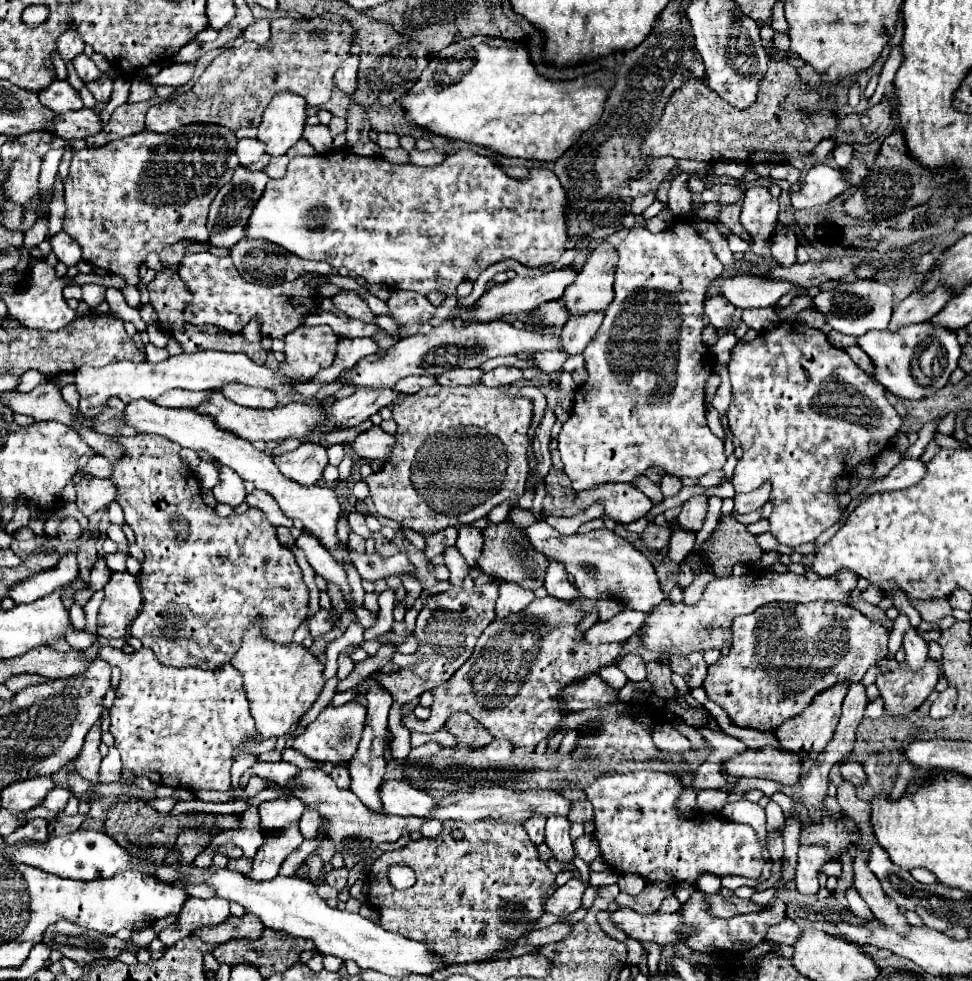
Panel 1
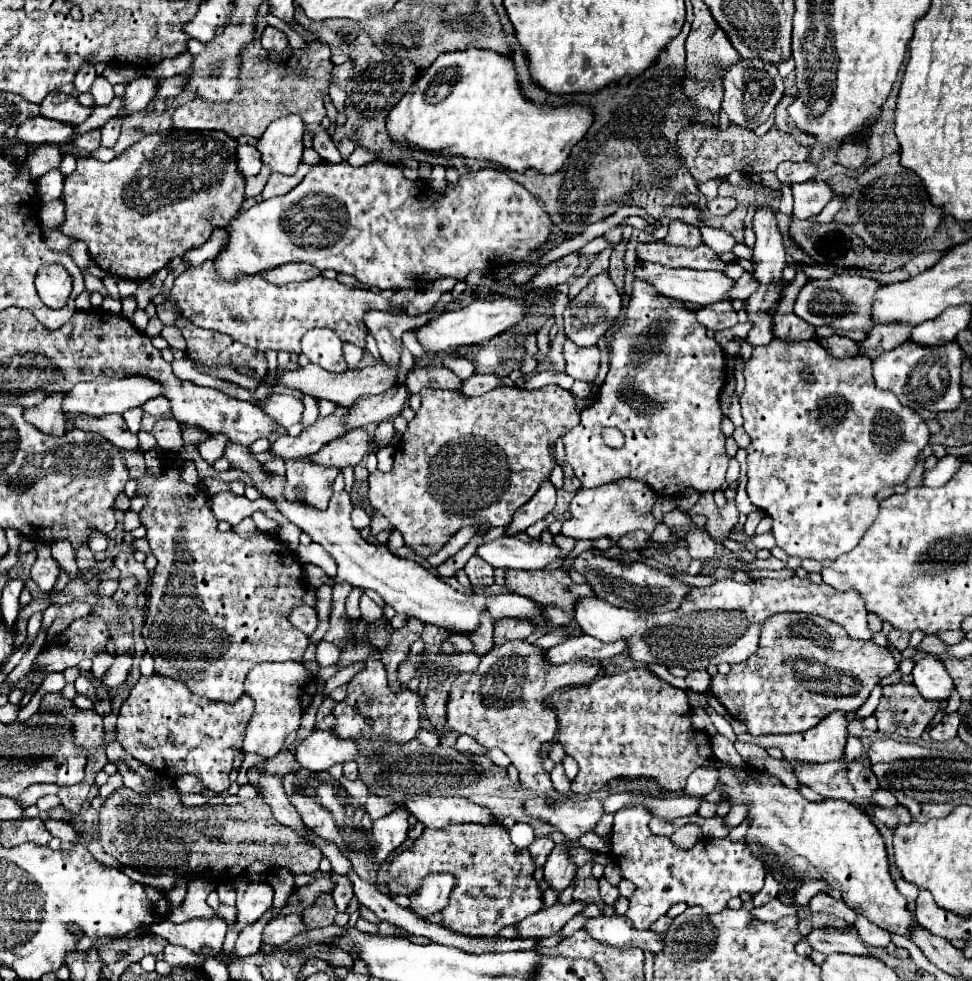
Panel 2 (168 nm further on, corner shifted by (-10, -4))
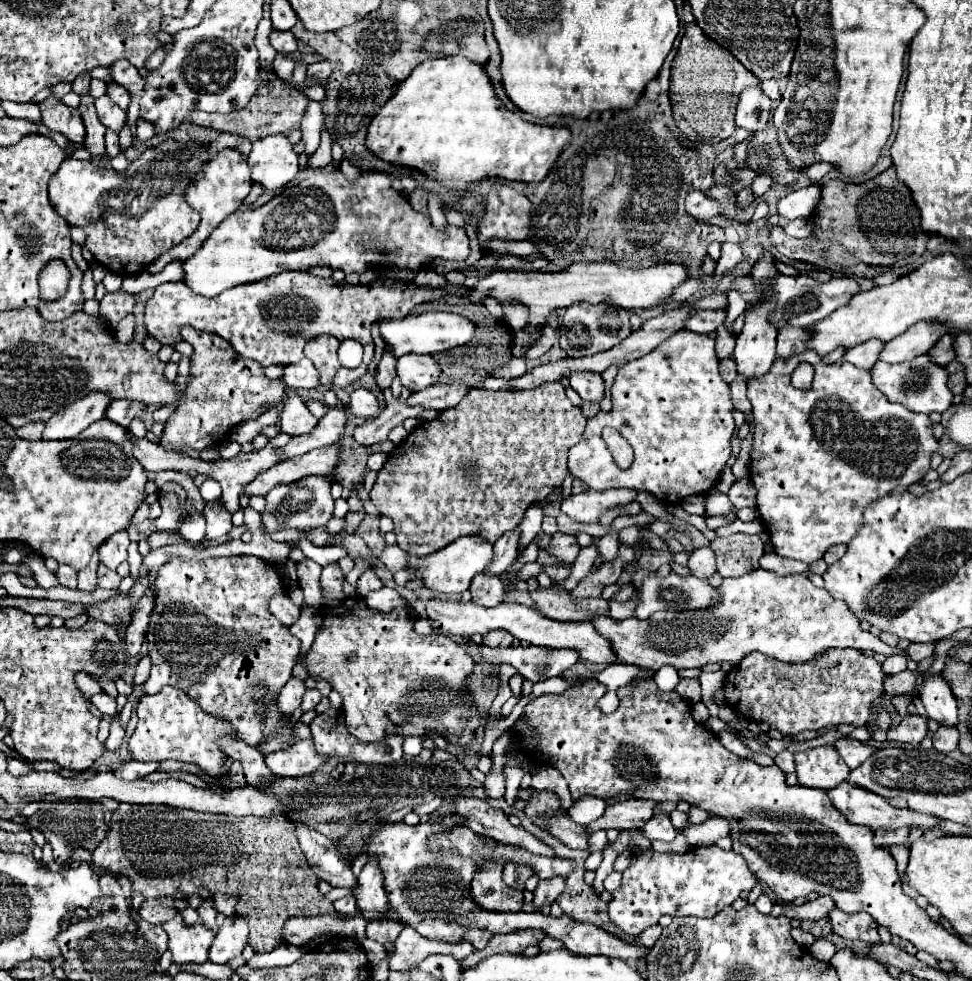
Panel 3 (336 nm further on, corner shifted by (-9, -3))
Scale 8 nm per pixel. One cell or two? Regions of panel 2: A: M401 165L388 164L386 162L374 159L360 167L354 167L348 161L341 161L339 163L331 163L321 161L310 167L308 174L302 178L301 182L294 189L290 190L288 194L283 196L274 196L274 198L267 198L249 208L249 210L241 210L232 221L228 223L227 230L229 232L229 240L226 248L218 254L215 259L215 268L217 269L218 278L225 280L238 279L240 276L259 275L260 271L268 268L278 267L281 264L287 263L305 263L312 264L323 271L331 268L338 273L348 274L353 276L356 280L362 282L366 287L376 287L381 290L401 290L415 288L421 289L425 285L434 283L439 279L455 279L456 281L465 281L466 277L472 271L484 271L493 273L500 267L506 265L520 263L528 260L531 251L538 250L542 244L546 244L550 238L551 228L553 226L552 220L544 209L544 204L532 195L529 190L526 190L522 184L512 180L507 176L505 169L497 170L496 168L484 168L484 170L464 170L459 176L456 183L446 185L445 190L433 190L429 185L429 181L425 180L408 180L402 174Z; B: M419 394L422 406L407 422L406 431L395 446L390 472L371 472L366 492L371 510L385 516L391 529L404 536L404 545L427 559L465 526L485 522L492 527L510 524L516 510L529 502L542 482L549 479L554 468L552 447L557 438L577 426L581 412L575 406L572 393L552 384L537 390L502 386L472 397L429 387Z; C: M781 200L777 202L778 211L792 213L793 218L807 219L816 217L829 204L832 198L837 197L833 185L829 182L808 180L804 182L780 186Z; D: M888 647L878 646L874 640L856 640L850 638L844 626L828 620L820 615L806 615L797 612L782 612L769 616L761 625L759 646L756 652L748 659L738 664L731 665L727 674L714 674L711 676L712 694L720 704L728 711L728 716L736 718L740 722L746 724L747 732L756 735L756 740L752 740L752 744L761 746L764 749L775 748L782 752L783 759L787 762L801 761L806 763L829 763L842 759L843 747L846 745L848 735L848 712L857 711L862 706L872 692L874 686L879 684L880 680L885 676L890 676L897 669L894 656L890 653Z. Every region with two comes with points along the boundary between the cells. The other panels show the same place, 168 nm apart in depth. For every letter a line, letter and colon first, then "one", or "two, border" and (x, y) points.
A: one
B: one
C: two, border (791, 184), (790, 189), (793, 198), (791, 212)
D: two, border (847, 712), (834, 710), (804, 731), (756, 735)

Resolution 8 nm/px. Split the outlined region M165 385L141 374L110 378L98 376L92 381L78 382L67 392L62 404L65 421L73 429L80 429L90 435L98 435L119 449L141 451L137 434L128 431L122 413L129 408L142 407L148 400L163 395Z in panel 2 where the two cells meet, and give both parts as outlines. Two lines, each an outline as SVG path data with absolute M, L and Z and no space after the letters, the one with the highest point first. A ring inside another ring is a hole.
M141 374L123 376L122 378L110 378L98 376L92 381L78 382L74 388L67 392L62 404L65 421L70 425L75 415L105 416L108 414L122 414L129 408L142 407L148 400L163 395L165 385Z
M122 414L105 416L75 415L71 428L80 429L90 435L98 435L119 449L141 451L137 434L128 431Z

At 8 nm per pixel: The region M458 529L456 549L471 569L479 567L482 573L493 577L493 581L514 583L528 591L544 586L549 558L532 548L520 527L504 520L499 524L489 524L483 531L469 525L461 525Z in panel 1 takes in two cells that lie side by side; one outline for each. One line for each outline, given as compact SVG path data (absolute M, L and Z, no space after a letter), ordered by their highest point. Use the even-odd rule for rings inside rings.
M504 520L499 524L489 524L483 530L484 545L478 567L482 573L493 577L493 581L514 583L528 591L534 591L544 586L545 574L549 558L541 554L524 538L523 530L515 527L510 521Z
M469 525L459 526L459 536L456 549L464 557L466 565L471 569L478 567L478 559L482 553L484 538L483 531Z

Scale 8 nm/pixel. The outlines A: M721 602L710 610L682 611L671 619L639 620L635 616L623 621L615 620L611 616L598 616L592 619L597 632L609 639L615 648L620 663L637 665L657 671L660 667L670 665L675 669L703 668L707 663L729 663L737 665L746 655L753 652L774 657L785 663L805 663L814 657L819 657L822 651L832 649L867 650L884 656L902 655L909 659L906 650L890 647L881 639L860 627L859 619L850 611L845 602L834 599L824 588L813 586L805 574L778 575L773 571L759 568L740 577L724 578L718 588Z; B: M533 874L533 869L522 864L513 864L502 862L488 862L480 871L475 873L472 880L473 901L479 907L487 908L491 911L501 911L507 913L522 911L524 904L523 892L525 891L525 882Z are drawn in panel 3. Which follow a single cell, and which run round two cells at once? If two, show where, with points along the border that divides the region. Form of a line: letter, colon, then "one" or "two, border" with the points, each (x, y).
A: one
B: two, border (504, 864), (501, 873), (502, 880), (509, 887), (522, 892)

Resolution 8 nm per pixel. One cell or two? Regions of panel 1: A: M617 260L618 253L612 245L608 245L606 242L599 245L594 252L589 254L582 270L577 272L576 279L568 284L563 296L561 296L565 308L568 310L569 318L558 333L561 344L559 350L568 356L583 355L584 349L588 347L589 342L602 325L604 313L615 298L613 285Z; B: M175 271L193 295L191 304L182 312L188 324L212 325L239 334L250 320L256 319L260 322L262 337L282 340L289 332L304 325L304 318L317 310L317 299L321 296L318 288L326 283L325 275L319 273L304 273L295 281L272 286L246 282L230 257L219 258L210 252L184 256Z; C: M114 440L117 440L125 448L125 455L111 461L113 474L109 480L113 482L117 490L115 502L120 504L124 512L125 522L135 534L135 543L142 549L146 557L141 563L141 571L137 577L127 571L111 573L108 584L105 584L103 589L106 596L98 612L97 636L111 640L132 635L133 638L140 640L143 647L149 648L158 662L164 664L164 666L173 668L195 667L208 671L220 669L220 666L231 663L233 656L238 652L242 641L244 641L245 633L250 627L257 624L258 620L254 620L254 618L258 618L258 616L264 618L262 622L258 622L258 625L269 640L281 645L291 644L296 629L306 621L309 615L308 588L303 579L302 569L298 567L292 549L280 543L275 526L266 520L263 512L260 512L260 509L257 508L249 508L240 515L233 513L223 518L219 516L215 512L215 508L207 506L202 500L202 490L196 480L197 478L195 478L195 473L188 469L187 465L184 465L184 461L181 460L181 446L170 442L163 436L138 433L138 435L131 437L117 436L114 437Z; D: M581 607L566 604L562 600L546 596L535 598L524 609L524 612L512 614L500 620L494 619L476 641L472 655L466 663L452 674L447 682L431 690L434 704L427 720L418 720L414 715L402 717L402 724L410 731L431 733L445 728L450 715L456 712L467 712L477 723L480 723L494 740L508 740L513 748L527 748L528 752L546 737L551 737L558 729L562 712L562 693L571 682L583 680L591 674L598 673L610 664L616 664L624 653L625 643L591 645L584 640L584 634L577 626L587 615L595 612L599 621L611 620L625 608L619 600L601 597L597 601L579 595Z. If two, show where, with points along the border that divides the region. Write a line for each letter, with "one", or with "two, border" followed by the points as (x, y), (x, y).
A: two, border (604, 312), (587, 311), (581, 315), (569, 316)
B: one
C: two, border (137, 577), (142, 601), (139, 611), (129, 626), (129, 634)
D: one

